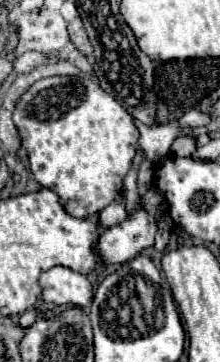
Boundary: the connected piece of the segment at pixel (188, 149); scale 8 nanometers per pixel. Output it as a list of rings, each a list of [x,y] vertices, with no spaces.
[[[178,138],[172,148],[170,148],[170,156],[174,158],[180,158],[180,156],[192,156],[194,152],[194,144],[190,138]]]

